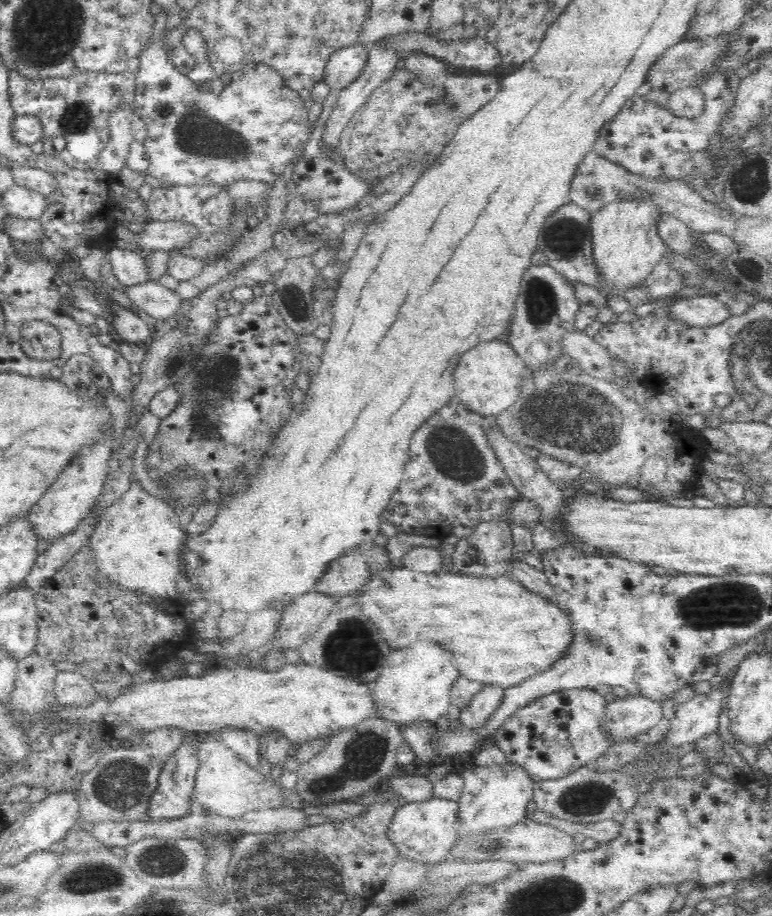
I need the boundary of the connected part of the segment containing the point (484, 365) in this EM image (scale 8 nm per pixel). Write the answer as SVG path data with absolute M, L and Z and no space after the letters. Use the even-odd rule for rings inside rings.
M490 340L470 348L460 356L456 372L452 376L454 378L453 396L456 396L462 404L466 404L470 410L486 418L492 418L514 404L526 373L524 359L514 352L510 344L502 340Z

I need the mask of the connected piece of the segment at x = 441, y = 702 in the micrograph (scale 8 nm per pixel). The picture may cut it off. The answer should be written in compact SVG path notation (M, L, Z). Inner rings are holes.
M410 646L386 656L380 676L367 678L373 707L379 717L395 723L401 729L406 726L442 725L446 716L454 711L449 695L458 678L454 662L438 646Z

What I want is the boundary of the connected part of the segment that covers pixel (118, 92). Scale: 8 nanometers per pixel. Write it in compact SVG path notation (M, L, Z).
M123 66L126 70L112 72L112 68L104 72L84 70L78 74L66 76L66 78L46 78L44 80L32 80L12 76L7 84L10 96L9 103L16 115L35 116L40 120L44 128L43 150L48 156L59 158L64 164L83 171L97 168L97 160L104 140L107 140L108 117L112 109L122 103L133 105L135 100L135 71L133 66Z

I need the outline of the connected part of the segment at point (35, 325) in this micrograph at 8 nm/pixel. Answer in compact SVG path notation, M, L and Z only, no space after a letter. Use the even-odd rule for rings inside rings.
M34 320L22 324L22 350L35 359L53 359L61 354L61 336L58 329L46 321Z

